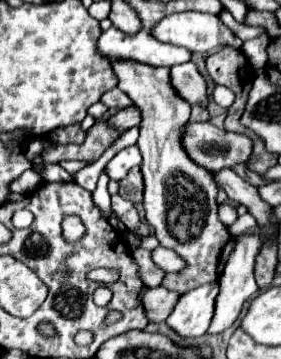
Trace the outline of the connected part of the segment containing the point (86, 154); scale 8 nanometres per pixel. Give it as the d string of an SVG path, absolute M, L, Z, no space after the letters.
M97 119L91 129L87 129L87 137L81 145L69 143L69 145L49 145L43 151L43 159L47 163L59 163L59 161L85 161L95 163L117 139L121 133L111 127L105 119Z

